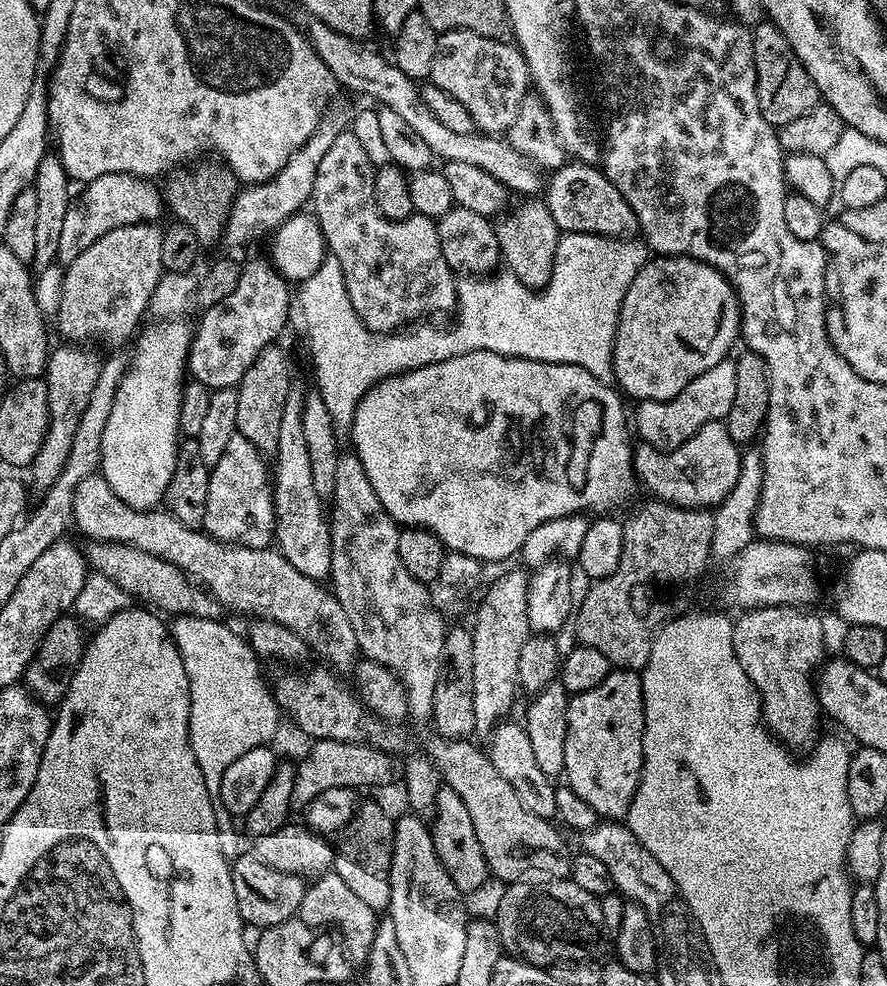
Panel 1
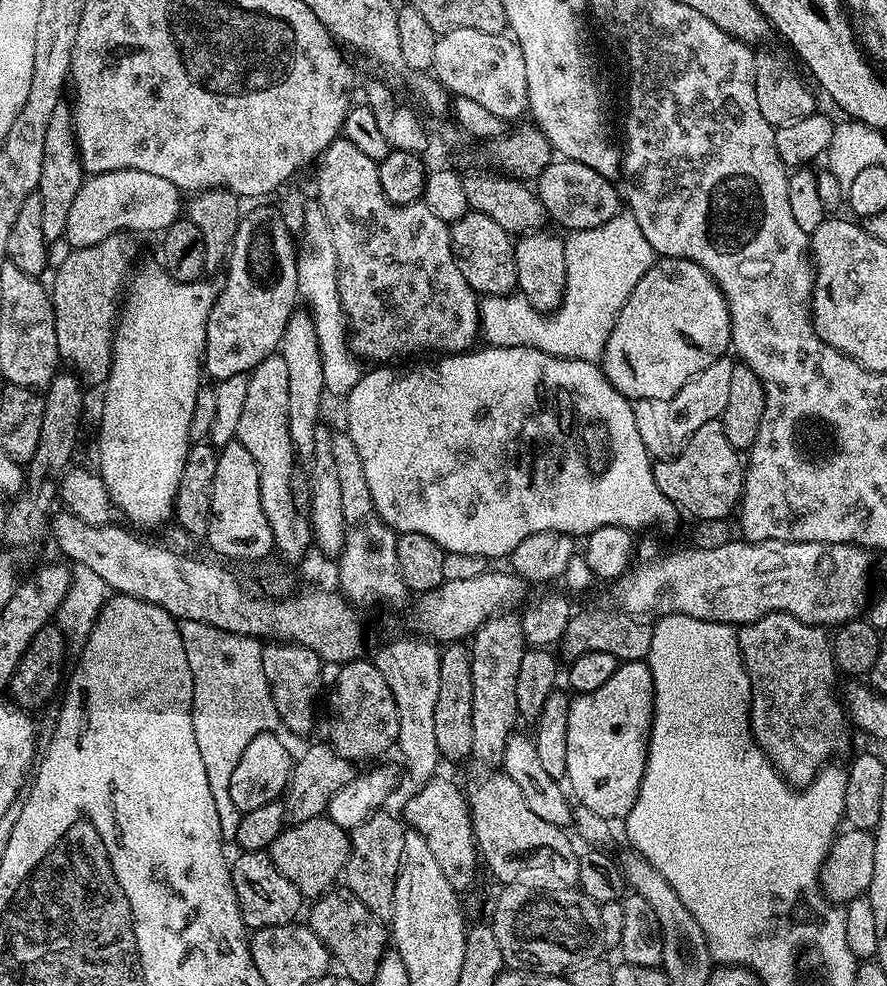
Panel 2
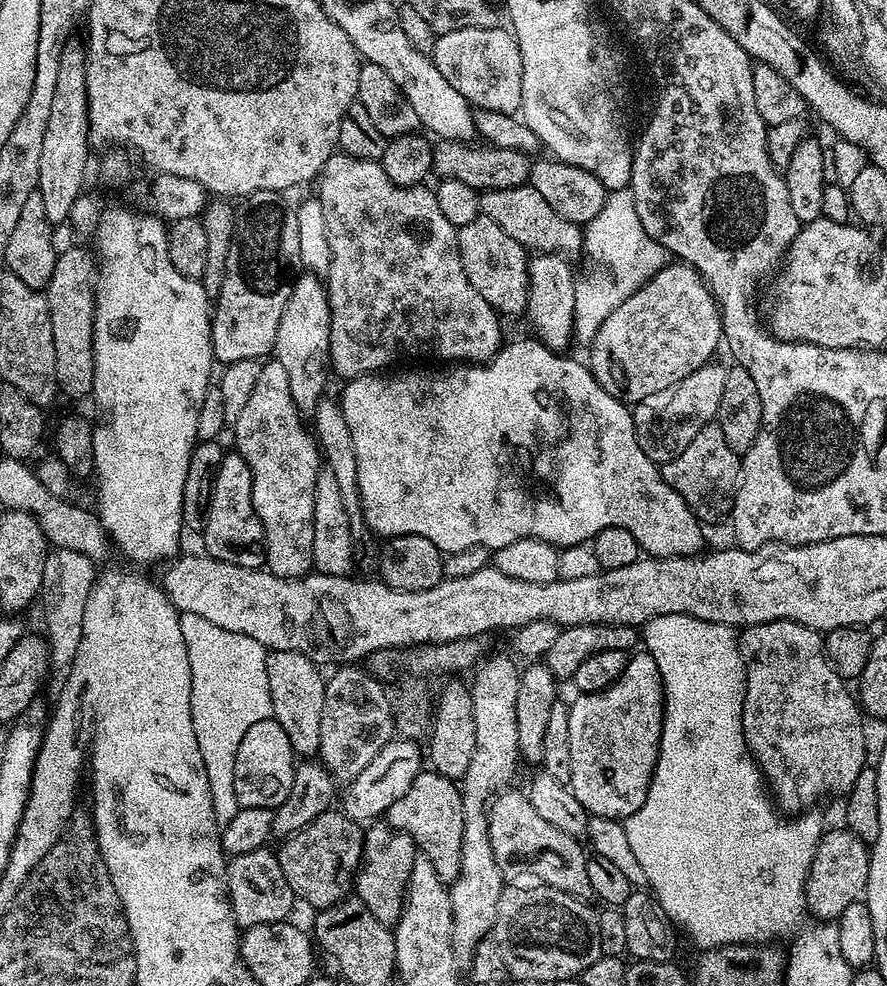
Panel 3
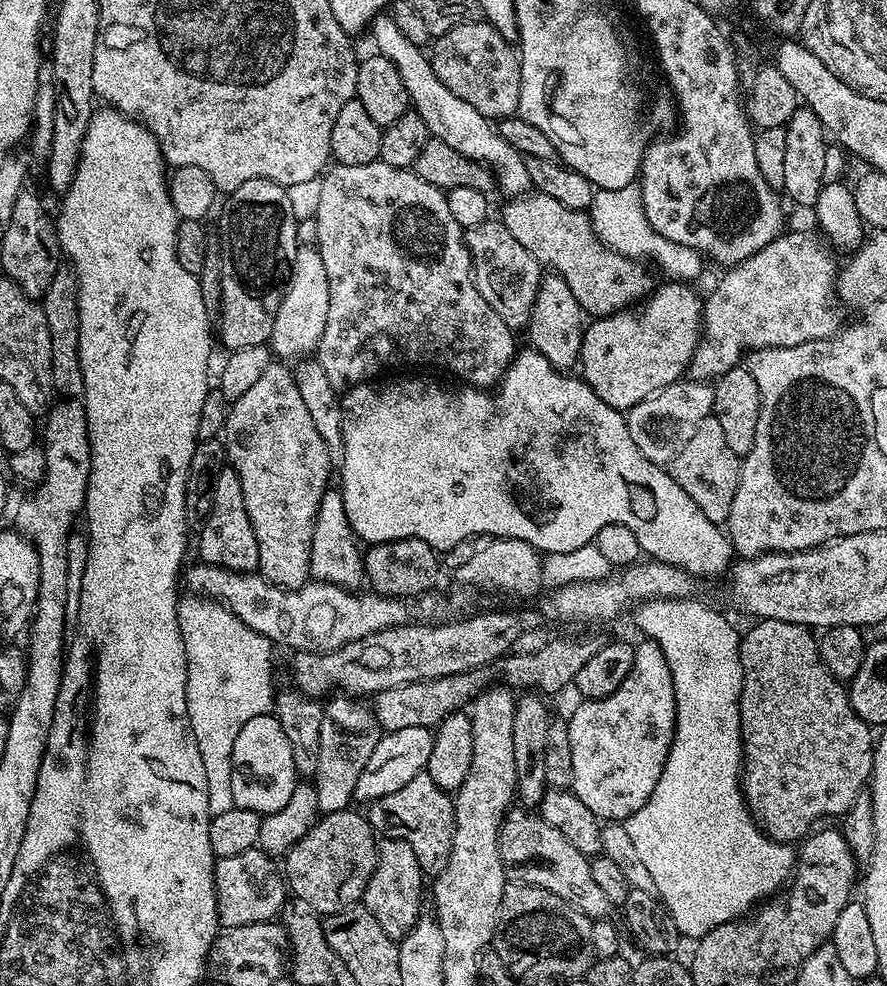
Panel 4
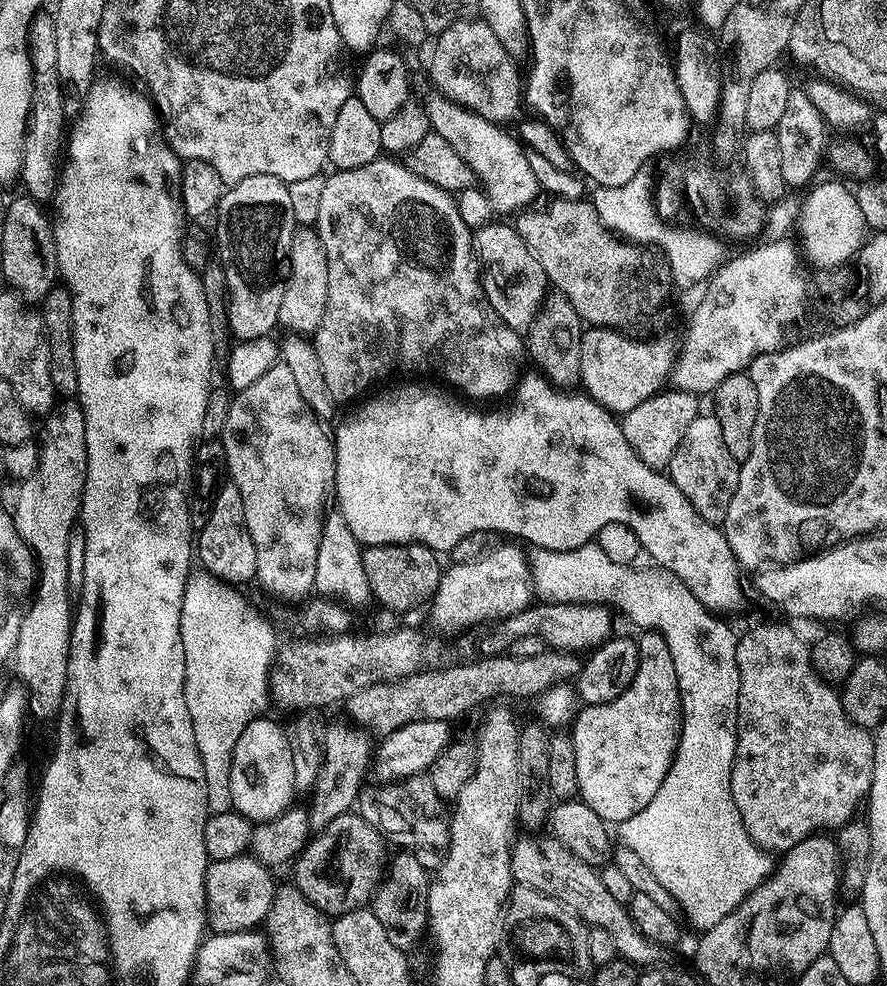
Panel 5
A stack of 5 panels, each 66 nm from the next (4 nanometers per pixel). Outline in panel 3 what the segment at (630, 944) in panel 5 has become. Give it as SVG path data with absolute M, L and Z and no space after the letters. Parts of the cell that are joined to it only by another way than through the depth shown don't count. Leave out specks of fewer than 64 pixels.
M501 790L492 797L488 806L488 837L490 850L494 850L494 862L498 862L498 870L504 875L505 885L509 888L531 888L533 885L541 888L562 890L571 896L588 898L592 896L590 878L586 878L586 848L577 837L562 834L558 826L550 826L538 815L538 810L530 806L530 798L523 791Z

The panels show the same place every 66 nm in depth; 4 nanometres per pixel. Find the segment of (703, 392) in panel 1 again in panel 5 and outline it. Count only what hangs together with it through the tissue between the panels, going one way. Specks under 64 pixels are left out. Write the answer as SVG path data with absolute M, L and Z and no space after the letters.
M661 390L655 396L646 398L646 402L634 406L634 410L623 413L622 427L626 442L630 442L634 454L638 454L638 458L642 458L646 466L657 470L667 469L670 458L674 458L674 450L678 450L682 438L686 438L686 429L690 422L694 422L701 411L696 400L699 399L690 392Z

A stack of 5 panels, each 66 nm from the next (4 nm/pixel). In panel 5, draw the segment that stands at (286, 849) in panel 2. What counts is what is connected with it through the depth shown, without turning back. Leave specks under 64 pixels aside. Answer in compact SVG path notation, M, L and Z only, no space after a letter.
M355 811L347 812L313 835L301 850L294 861L294 886L319 912L335 918L371 901L386 875L389 860L390 848L380 831Z

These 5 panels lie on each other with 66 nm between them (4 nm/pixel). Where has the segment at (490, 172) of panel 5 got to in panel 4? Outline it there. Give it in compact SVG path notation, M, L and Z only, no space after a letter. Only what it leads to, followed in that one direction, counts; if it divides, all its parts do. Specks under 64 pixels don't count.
M390 14L377 15L370 25L370 32L376 35L375 51L381 56L390 58L390 62L398 66L408 99L413 109L426 123L429 135L433 139L444 141L446 145L453 147L466 158L478 161L492 169L499 191L502 190L507 197L515 198L525 195L531 187L525 157L499 135L495 125L487 116L479 114L474 106L458 98L434 74L431 59L426 55L425 49L419 44L412 44L410 38L406 38L406 34L402 34L402 30L394 26L394 18Z

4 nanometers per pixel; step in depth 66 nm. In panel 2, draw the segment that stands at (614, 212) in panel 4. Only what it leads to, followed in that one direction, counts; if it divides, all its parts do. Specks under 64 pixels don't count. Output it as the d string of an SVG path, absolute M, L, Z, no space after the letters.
M621 214L610 218L602 226L587 228L581 232L573 231L572 237L564 240L566 254L566 290L564 300L554 312L539 312L526 302L519 294L501 294L486 296L480 300L480 330L489 345L526 346L537 348L551 356L561 356L567 360L599 361L604 354L604 347L610 338L610 330L614 330L614 322L622 310L622 306L630 298L630 294L638 286L642 274L650 270L658 257L656 251L646 242L646 234L638 227L638 222L630 214Z

